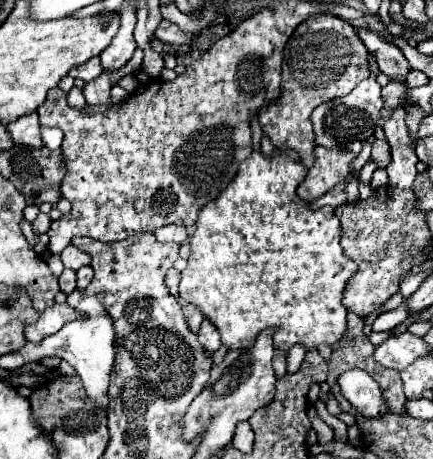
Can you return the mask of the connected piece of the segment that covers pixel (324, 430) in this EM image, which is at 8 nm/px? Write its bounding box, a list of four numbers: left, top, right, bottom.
[308,409,334,443]

